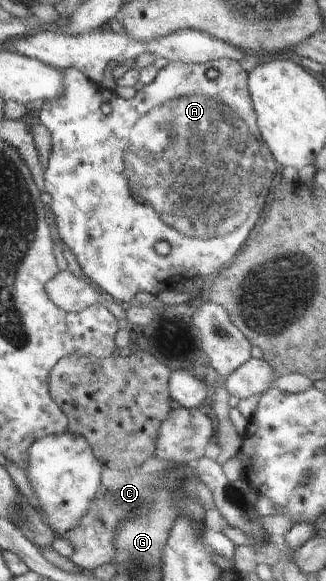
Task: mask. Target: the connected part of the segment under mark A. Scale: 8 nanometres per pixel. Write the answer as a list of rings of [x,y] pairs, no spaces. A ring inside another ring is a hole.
[[[219,59],[199,64],[187,64],[179,61],[171,61],[159,70],[157,77],[149,85],[137,91],[133,99],[125,100],[114,91],[91,82],[79,69],[67,68],[61,70],[63,73],[63,93],[44,103],[41,113],[36,118],[51,133],[52,151],[49,157],[47,170],[44,171],[45,194],[53,218],[55,227],[61,241],[67,245],[67,249],[75,255],[76,264],[81,266],[83,274],[88,281],[96,285],[105,297],[130,306],[134,302],[135,295],[139,292],[147,292],[157,296],[164,291],[174,289],[184,279],[193,280],[202,277],[211,280],[214,275],[229,265],[234,260],[234,255],[241,245],[248,241],[251,229],[259,225],[259,213],[264,210],[265,197],[269,193],[269,187],[274,176],[282,176],[283,166],[279,164],[269,152],[265,141],[253,135],[259,135],[256,123],[256,114],[253,109],[252,100],[248,91],[246,73],[237,61],[231,59]],[[215,69],[215,79],[207,77],[207,71]],[[229,155],[243,155],[243,161],[229,163]]]

